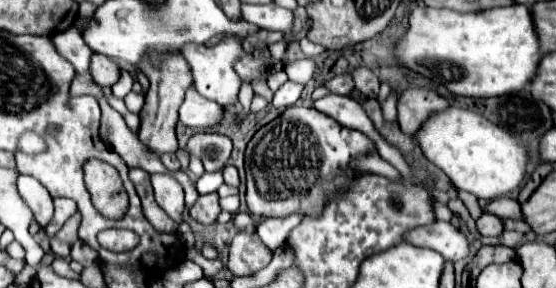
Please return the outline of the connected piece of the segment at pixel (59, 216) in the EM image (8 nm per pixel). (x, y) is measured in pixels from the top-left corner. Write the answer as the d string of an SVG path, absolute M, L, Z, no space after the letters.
M55 199L55 215L53 215L53 219L51 219L51 223L47 225L47 235L49 237L53 237L59 229L61 229L61 225L73 215L77 211L77 205L71 201L71 199Z

